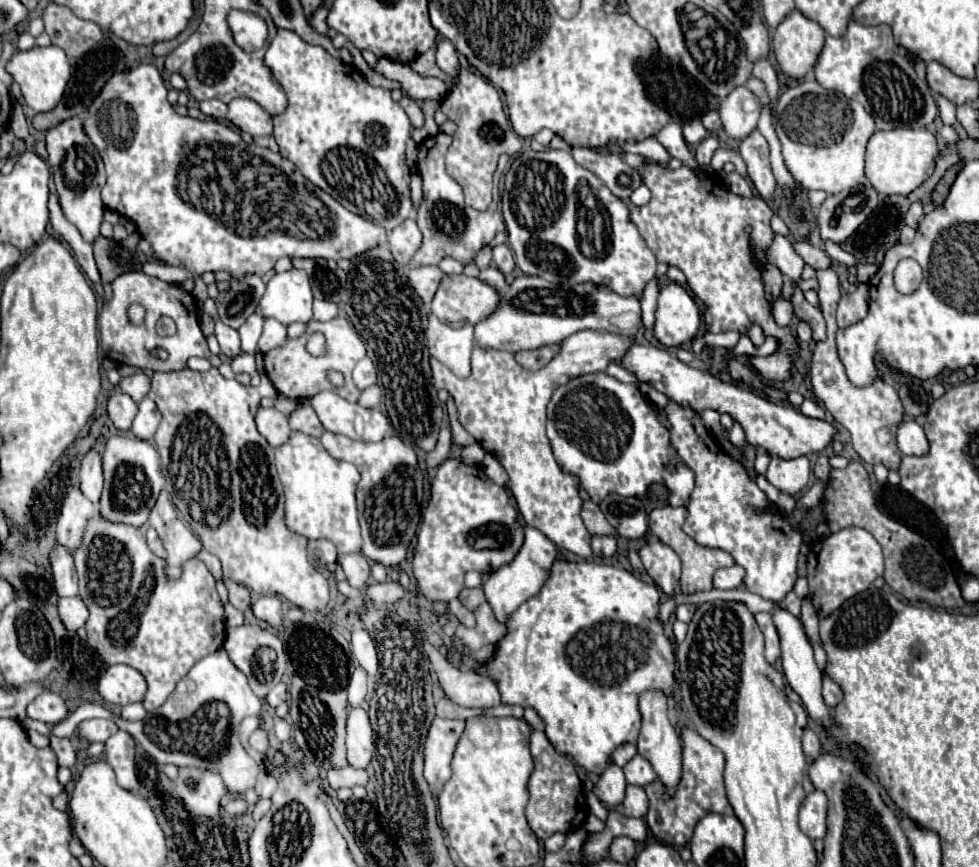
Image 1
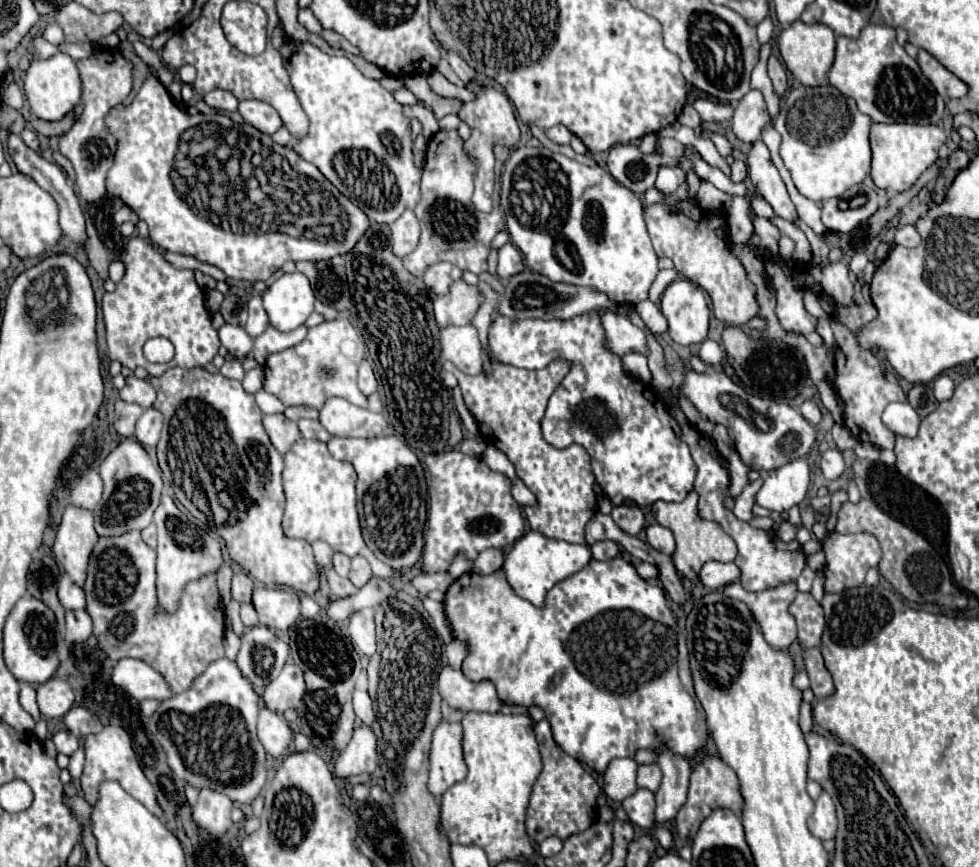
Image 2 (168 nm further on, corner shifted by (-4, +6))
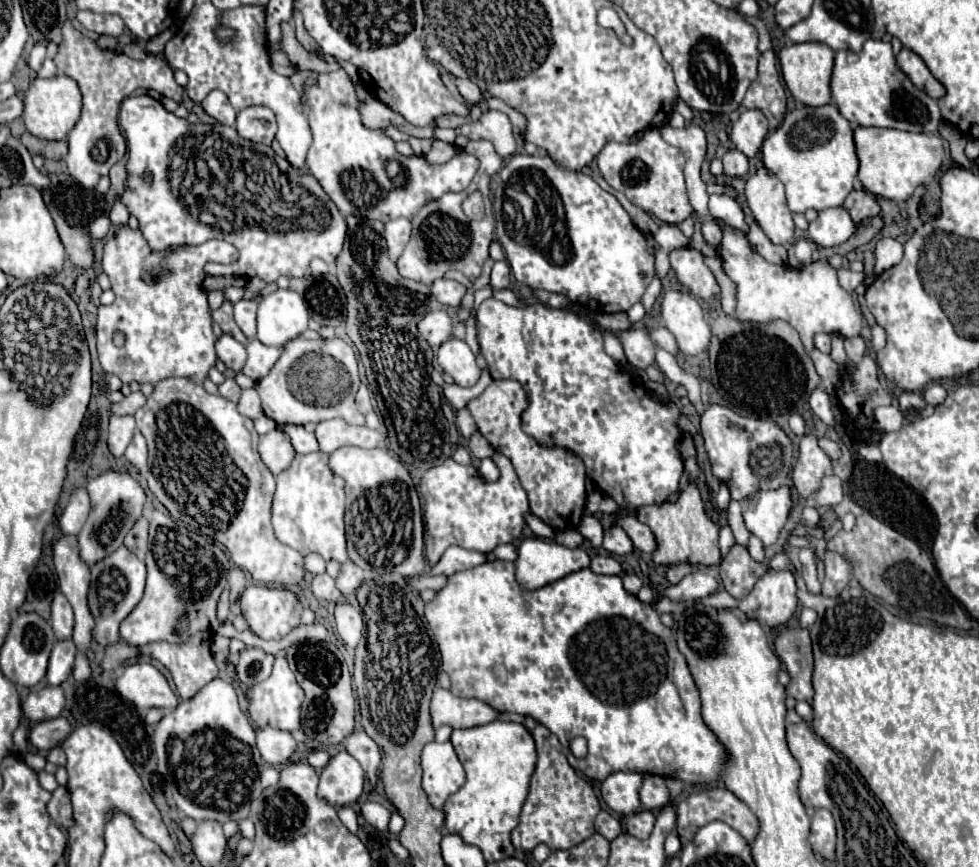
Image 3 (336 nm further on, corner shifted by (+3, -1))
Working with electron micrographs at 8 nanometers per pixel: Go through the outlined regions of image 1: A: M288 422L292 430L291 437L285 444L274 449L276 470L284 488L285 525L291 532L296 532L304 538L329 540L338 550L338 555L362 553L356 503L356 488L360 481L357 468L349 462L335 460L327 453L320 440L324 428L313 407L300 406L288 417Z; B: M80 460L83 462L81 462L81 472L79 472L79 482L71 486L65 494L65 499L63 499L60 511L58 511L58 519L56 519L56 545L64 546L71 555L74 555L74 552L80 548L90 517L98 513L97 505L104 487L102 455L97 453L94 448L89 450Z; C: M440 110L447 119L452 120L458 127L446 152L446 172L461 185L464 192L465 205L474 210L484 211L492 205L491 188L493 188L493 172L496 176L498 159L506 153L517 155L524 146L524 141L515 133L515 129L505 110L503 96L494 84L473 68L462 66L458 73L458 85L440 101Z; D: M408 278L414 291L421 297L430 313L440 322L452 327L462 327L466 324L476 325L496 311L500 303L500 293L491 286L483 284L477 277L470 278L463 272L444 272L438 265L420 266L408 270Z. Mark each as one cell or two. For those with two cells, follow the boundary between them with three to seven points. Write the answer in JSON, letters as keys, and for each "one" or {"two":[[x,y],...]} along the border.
{"A":{"two":[[292,431],[300,431],[319,438]]},"B":{"two":[[76,484],[78,489],[96,506]]},"C":"one","D":{"two":[[446,272],[437,284],[429,306]]}}

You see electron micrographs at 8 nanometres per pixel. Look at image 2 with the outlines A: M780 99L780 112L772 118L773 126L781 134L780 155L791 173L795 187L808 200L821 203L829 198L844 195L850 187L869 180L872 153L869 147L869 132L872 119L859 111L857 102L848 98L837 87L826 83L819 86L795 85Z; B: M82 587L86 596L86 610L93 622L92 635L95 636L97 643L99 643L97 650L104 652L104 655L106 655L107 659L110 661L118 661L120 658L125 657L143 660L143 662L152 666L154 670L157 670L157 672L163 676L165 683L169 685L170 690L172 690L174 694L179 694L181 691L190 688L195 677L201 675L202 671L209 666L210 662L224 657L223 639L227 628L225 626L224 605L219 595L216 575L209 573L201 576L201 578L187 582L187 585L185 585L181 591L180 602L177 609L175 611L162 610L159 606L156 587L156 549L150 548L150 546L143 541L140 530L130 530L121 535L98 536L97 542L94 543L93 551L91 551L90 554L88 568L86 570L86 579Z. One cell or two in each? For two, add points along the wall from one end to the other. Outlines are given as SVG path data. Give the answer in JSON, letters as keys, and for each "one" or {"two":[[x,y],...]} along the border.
{"A":"one","B":"one"}

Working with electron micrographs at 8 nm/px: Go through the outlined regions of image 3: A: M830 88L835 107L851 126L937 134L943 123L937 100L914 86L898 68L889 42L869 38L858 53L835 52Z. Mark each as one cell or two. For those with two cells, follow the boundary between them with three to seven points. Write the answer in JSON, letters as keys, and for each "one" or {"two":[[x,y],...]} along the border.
{"A":"one"}

